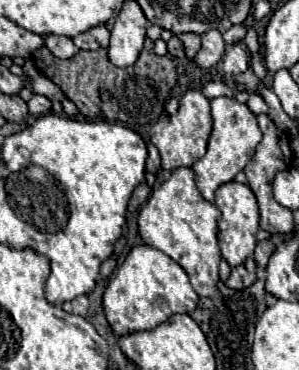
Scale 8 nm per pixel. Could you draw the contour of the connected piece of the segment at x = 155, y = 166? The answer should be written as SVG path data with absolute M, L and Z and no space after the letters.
M147 143L147 149L149 149L149 157L147 157L147 171L151 173L157 173L161 169L161 161L159 161L159 151L153 143Z

